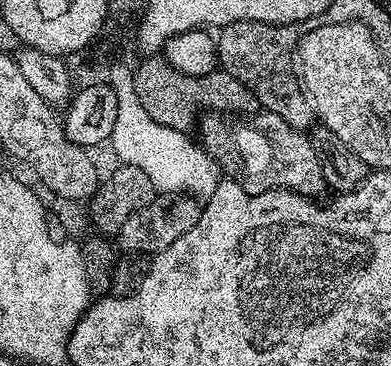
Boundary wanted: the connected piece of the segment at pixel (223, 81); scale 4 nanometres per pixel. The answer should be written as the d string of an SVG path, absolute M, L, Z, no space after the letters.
M157 54L150 55L141 65L136 65L133 85L135 94L139 94L139 102L143 102L143 110L147 110L147 114L151 114L155 122L171 126L183 133L188 133L189 127L191 129L194 127L200 108L203 108L202 110L253 107L256 109L259 104L251 88L224 70L215 70L202 76L188 76Z

